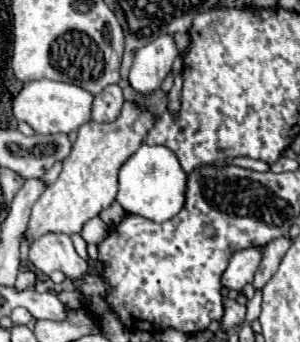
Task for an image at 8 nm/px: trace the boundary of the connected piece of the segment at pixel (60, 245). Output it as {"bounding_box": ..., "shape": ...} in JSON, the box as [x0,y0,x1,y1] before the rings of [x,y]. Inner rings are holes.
{"bounding_box":[29,232,87,280],"shape":[[[47,232],[33,240],[29,246],[29,260],[43,274],[61,270],[69,280],[75,280],[87,272],[87,262],[75,252],[67,234]]]}

